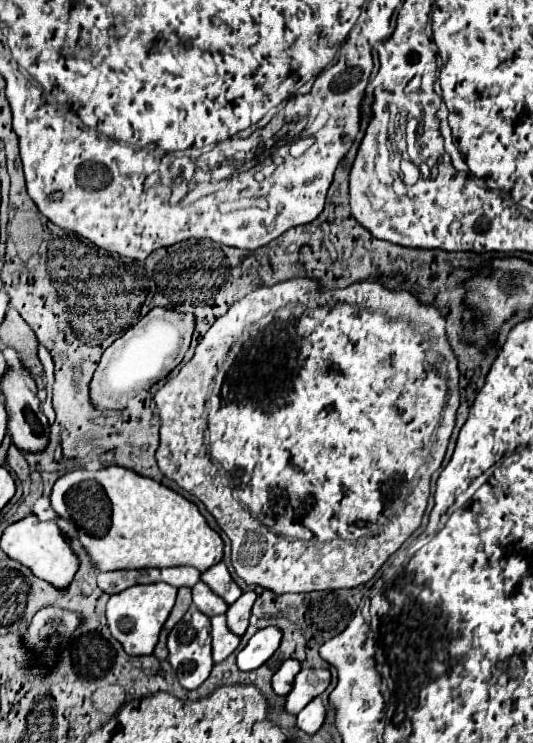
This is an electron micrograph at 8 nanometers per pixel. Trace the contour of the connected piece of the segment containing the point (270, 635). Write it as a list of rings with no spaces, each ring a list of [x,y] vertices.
[[[268,626],[264,630],[258,630],[244,650],[238,652],[238,668],[242,672],[250,672],[260,668],[272,654],[278,650],[282,640],[282,630],[276,626]]]

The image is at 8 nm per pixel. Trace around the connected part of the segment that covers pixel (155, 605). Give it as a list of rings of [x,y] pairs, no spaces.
[[[164,582],[158,584],[138,584],[132,586],[120,594],[110,596],[106,606],[106,618],[110,624],[112,636],[122,644],[124,652],[130,656],[146,656],[154,652],[154,646],[158,642],[160,630],[174,606],[176,600],[176,588],[168,586]]]

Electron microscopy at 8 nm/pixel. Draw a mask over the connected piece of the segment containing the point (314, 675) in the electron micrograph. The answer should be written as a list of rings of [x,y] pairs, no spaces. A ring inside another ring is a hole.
[[[302,668],[294,680],[294,688],[286,696],[286,712],[298,714],[312,698],[320,696],[328,688],[330,680],[332,676],[328,670]]]

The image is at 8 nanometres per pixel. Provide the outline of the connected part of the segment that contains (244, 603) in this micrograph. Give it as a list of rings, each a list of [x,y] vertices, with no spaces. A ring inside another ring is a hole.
[[[250,590],[250,592],[244,592],[232,606],[228,606],[228,628],[238,634],[238,636],[244,636],[246,628],[248,628],[248,620],[250,620],[250,610],[252,610],[252,604],[256,600],[256,594]]]

